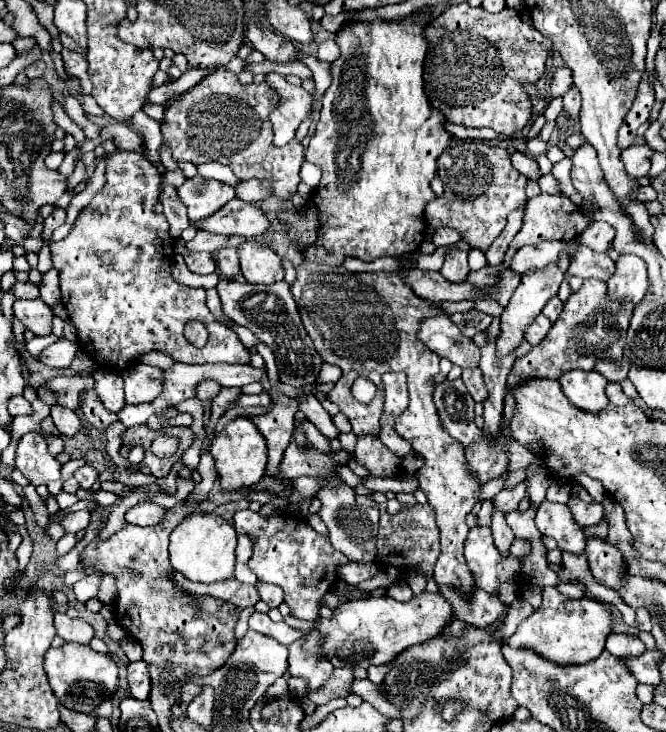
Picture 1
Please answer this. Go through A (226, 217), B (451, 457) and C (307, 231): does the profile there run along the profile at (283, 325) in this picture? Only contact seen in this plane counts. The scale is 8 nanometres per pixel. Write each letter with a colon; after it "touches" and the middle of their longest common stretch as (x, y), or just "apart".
A: apart
B: touches (304, 326)
C: apart

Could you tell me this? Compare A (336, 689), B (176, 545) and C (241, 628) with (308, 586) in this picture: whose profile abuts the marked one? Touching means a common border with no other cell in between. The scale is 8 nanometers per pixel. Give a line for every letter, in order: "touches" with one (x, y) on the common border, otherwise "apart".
A: apart
B: touches (234, 528)
C: apart

